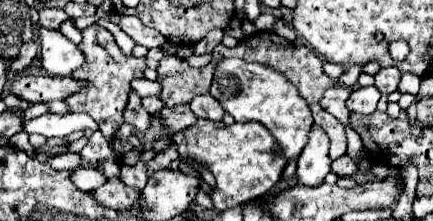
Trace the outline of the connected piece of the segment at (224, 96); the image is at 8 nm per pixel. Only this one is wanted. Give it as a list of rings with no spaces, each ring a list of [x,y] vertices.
[[[223,59],[215,71],[211,95],[219,99],[223,109],[235,121],[255,119],[263,123],[277,141],[277,153],[283,155],[287,161],[297,159],[307,145],[307,135],[313,125],[311,109],[307,101],[297,93],[295,85],[279,71],[269,69],[261,63],[247,63],[243,59]]]

